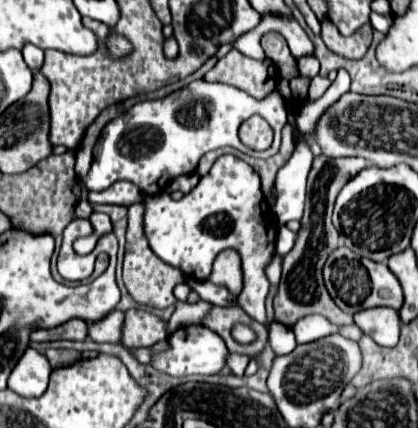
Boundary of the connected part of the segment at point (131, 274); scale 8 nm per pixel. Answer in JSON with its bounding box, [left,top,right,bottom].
[123,202,185,308]

